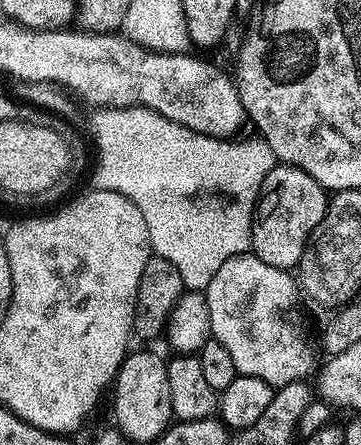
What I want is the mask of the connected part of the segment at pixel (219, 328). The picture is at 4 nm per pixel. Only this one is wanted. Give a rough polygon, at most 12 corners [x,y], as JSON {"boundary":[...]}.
{"boundary":[[234,256],[205,295],[238,375],[316,367],[288,269]]}

